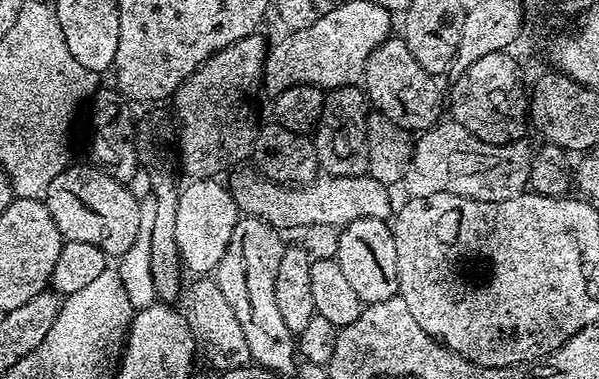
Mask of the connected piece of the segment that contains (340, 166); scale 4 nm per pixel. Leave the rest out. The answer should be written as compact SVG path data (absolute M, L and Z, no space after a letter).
M357 83L331 88L326 92L320 122L312 133L318 162L323 173L344 178L356 178L369 173L370 159L365 126L367 115L368 97Z

